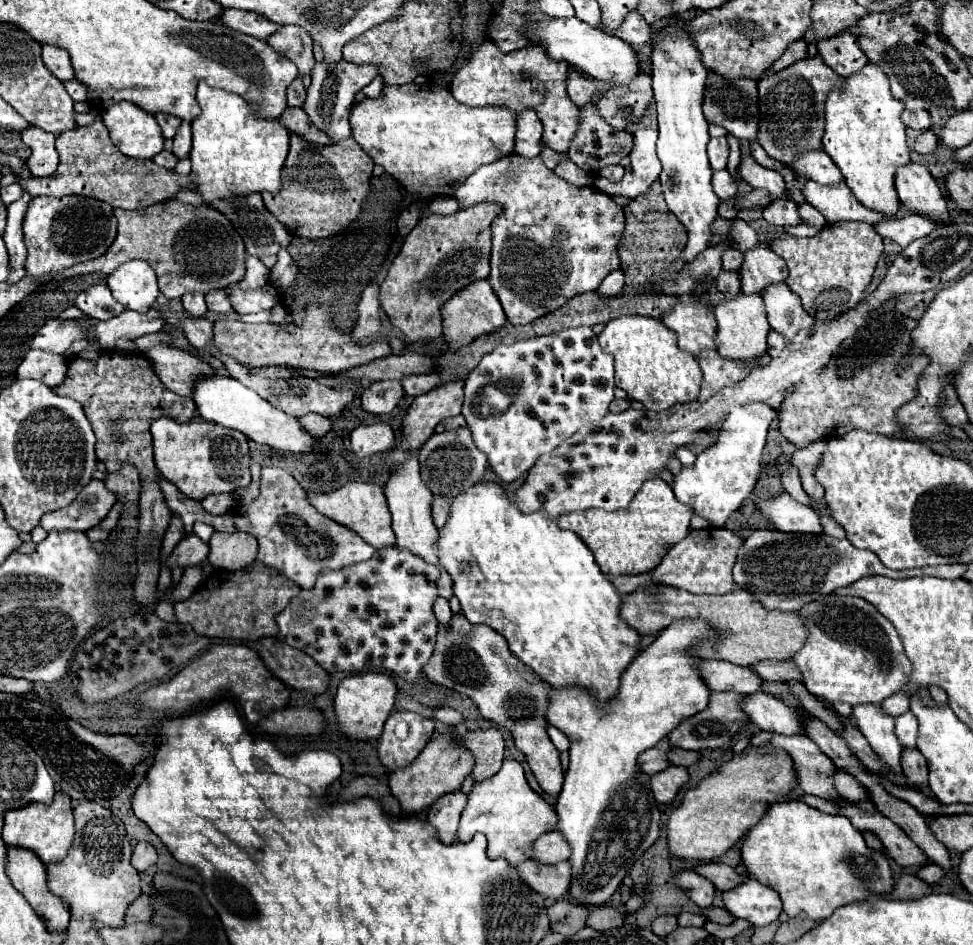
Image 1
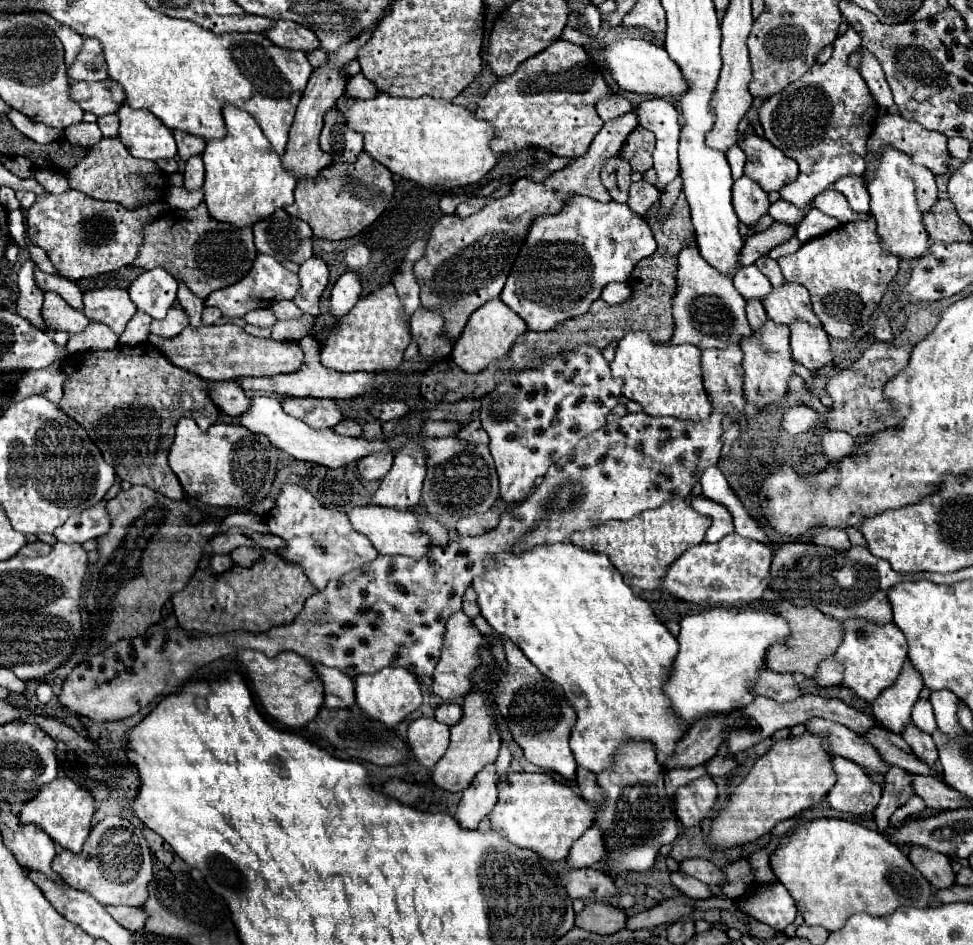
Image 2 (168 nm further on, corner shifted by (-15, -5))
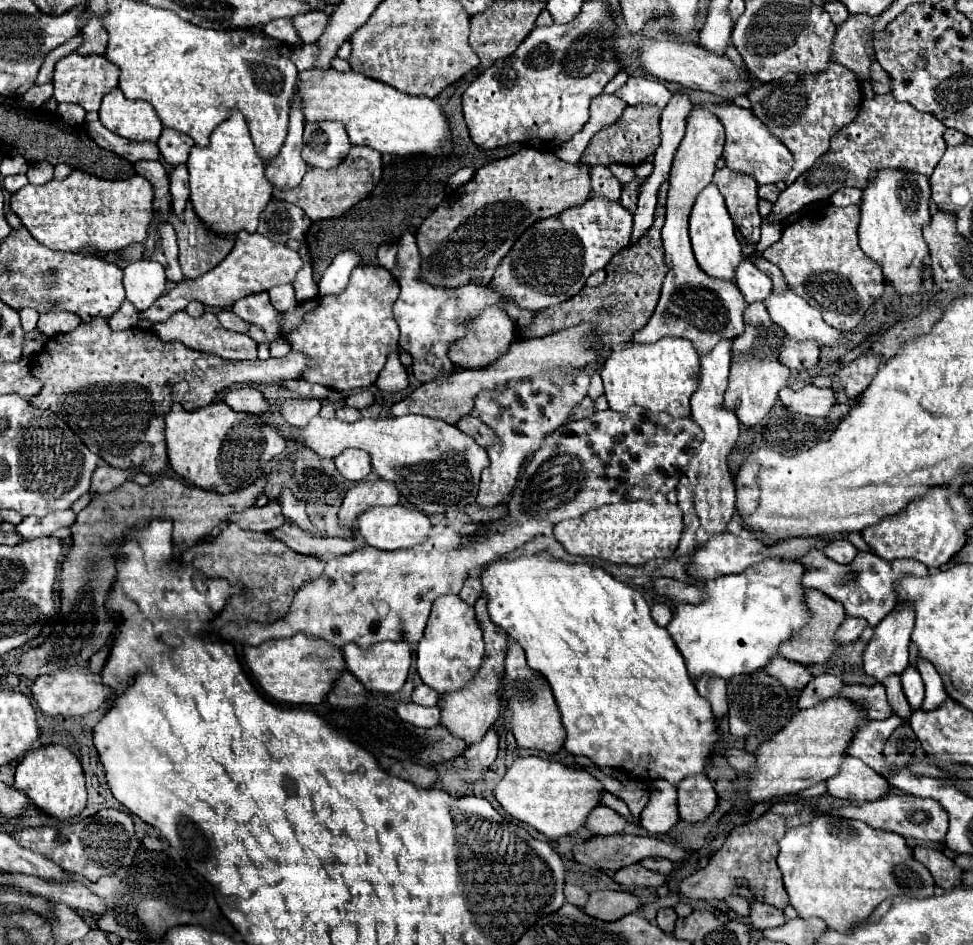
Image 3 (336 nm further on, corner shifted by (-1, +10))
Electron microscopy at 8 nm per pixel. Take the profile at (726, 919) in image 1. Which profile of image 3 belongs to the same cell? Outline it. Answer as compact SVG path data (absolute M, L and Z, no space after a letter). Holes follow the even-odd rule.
M753 905L751 907L751 915L749 915L749 923L755 929L767 929L767 927L781 927L787 923L787 917L783 915L781 909L773 909L771 905Z

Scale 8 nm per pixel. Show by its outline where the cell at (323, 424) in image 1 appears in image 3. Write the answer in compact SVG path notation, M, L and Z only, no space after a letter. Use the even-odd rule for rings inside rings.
M343 405L343 407L339 407L339 409L337 409L337 419L353 423L353 421L361 419L361 411L359 411L359 409L353 409L353 407L347 407L347 405Z

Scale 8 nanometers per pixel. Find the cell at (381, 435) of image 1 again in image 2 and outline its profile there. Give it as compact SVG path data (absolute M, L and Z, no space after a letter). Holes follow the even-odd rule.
M385 450L385 452L373 452L365 458L361 458L357 468L359 468L361 476L367 480L381 480L389 472L391 464L393 464L393 454L389 450Z

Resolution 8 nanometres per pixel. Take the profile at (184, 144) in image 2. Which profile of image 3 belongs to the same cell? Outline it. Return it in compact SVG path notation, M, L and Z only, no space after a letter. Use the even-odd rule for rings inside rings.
M163 129L159 141L157 141L157 147L159 147L159 153L163 155L163 159L171 165L171 167L179 167L183 163L187 163L187 157L189 157L189 151L191 147L195 145L195 141L183 133L177 133L173 129Z

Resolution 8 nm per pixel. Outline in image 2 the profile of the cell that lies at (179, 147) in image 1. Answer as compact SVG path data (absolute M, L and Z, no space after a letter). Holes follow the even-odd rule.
M195 154L187 160L183 174L185 174L185 188L201 188L203 186L205 170L203 170L203 160L199 154Z

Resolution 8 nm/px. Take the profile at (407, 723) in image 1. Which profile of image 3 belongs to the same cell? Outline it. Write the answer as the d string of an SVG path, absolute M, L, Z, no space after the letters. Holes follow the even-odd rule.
M401 703L397 707L397 715L403 721L409 721L417 727L433 727L433 725L439 725L439 721L441 721L441 709L437 705L423 707L417 703Z

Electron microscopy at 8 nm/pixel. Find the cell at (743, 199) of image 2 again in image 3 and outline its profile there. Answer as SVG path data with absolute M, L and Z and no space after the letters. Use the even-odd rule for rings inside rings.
M723 167L717 169L713 175L713 183L721 191L729 215L741 235L747 239L747 243L755 245L759 241L759 225L761 215L757 211L757 183L749 179L747 175L733 173L731 169Z

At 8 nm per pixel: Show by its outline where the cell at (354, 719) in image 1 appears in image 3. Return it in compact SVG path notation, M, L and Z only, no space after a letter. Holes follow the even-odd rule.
M383 641L369 649L361 649L355 643L343 647L347 669L373 693L397 693L409 673L411 667L411 647L407 641Z

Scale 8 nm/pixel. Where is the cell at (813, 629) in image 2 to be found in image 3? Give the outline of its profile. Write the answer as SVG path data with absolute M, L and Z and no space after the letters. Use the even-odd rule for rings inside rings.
M807 589L807 605L809 605L809 609L813 613L811 623L805 625L805 629L801 631L801 637L795 637L793 641L785 641L785 645L781 645L781 649L779 649L779 655L789 659L789 661L803 663L803 665L825 663L839 649L839 645L835 643L835 633L841 627L841 623L847 619L847 613L845 613L845 607L839 601L827 597L825 593L821 593L817 589Z

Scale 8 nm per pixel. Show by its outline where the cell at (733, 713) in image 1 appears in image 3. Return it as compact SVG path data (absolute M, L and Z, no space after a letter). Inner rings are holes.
M881 683L867 687L867 685L847 685L839 693L839 697L861 701L869 713L869 719L887 719L893 715L893 709L885 697L885 687Z

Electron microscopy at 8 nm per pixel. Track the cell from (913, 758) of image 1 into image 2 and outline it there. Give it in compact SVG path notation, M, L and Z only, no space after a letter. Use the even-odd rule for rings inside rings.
M911 722L911 728L907 728L907 732L903 732L903 740L911 746L913 754L919 760L923 760L925 764L931 766L931 764L937 762L937 748L935 748L933 738L925 732L919 732L913 722Z

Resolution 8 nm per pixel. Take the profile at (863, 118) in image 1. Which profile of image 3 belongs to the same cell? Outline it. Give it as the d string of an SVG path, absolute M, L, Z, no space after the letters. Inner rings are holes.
M881 169L881 173L877 173L877 177L873 181L869 181L869 187L863 191L859 245L871 261L881 265L885 279L901 295L915 295L921 291L921 285L923 285L923 269L929 263L929 247L923 239L921 229L923 229L923 225L927 225L931 221L929 197L931 197L931 189L929 189L927 177L921 173L913 173L913 171L901 173L901 171Z

